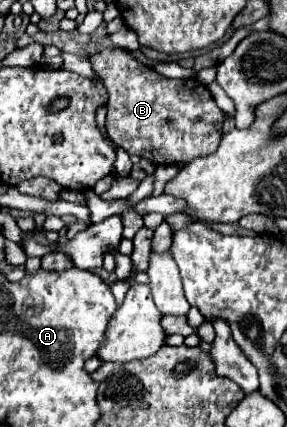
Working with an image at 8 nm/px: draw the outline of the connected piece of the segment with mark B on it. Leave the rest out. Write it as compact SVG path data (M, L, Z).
M105 49L91 57L91 65L93 71L101 75L105 89L109 93L107 123L105 123L107 135L115 145L123 147L129 155L139 155L157 165L171 165L171 163L189 163L195 157L211 155L219 147L223 135L217 129L217 125L225 123L225 113L217 107L209 89L197 79L167 79L147 69L143 63L133 59L123 49Z

